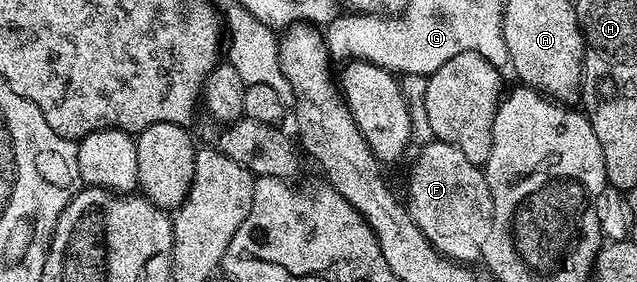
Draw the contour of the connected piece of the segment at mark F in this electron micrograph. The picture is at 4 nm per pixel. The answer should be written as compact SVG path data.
M432 140L418 152L408 177L404 206L412 222L430 239L437 252L457 263L478 261L483 254L493 199L488 193L484 172L470 163L458 147L445 141Z

